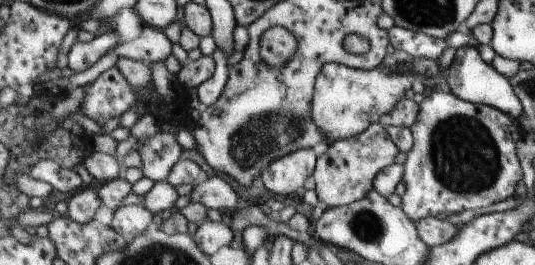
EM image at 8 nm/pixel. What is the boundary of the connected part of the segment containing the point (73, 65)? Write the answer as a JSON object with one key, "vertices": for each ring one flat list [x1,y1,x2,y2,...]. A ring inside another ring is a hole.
{"vertices":[[112,29,96,36,88,42,74,42,67,54,67,67,72,73,89,71,94,68,95,63,105,52,116,47,116,35]]}

